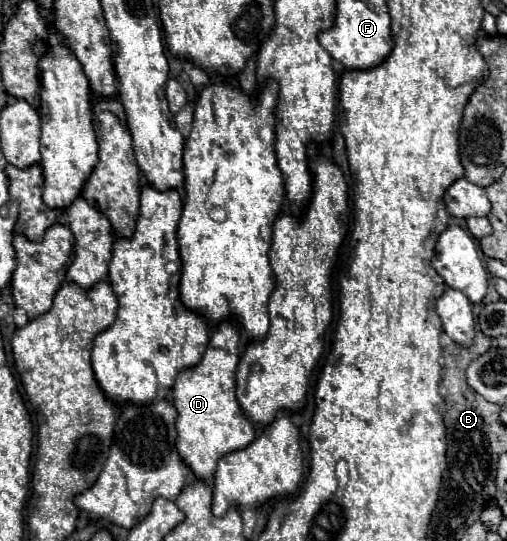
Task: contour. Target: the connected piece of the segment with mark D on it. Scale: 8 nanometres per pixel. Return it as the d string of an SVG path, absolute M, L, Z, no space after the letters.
M221 322L211 334L203 360L195 368L183 370L173 386L173 406L177 410L175 446L181 462L191 468L195 480L213 480L219 458L247 448L257 436L253 424L243 416L235 398L235 368L241 354L239 334L241 330L235 322Z

